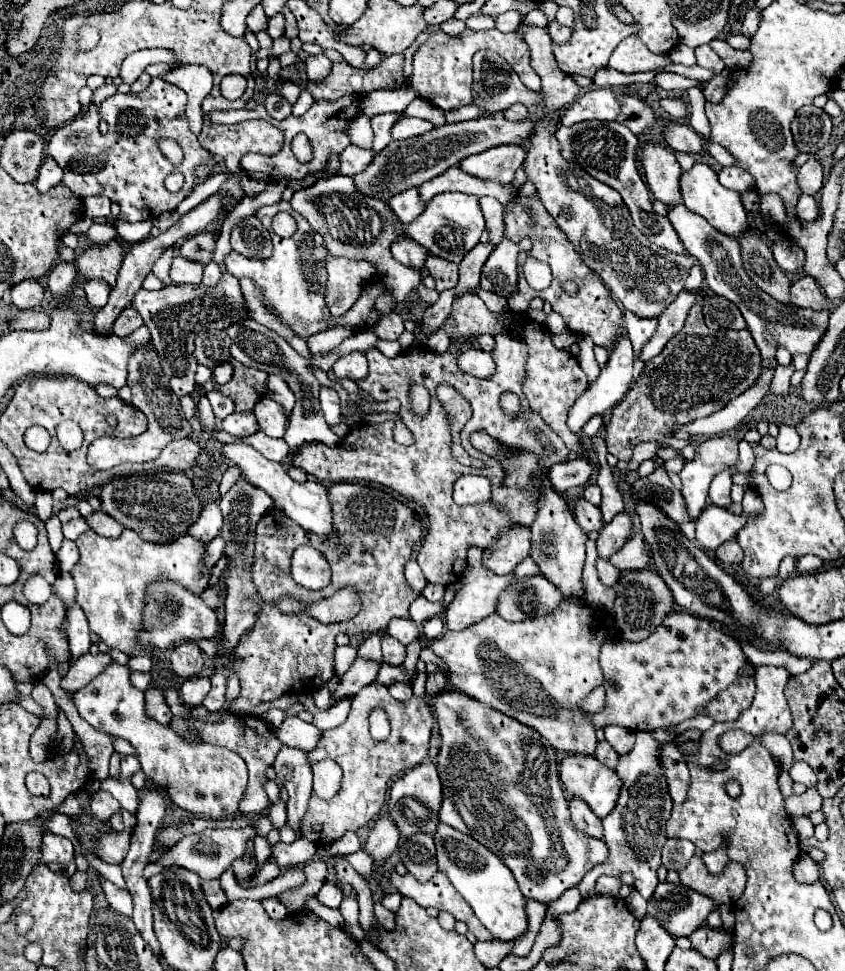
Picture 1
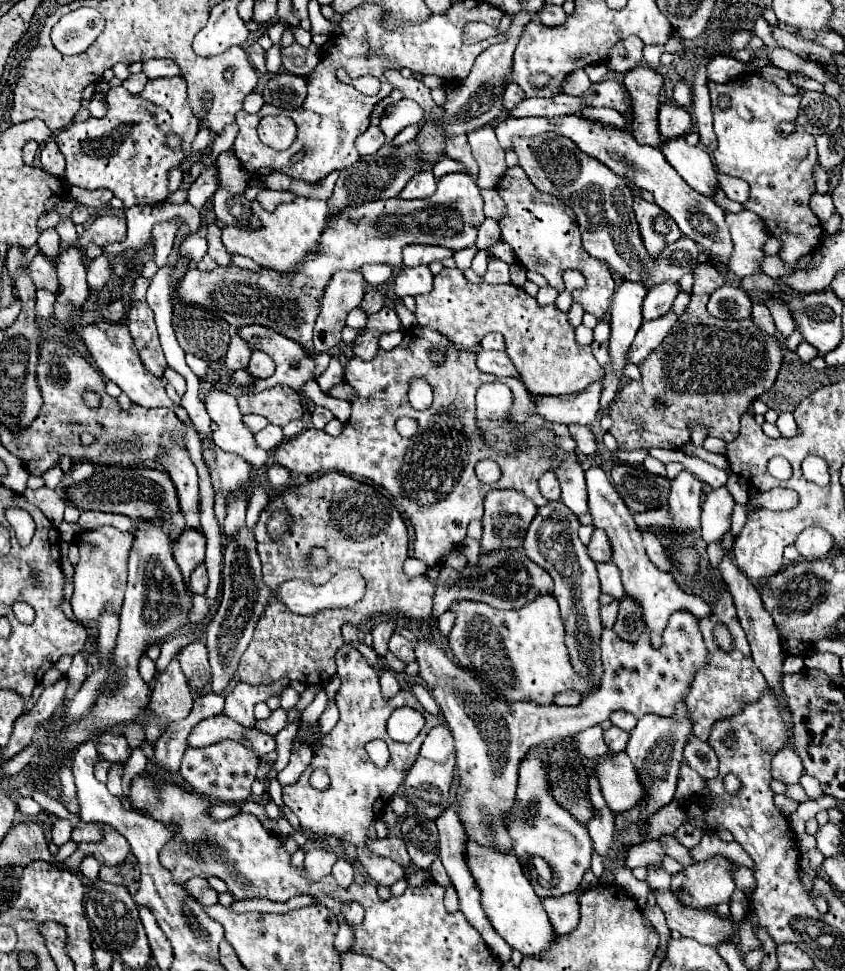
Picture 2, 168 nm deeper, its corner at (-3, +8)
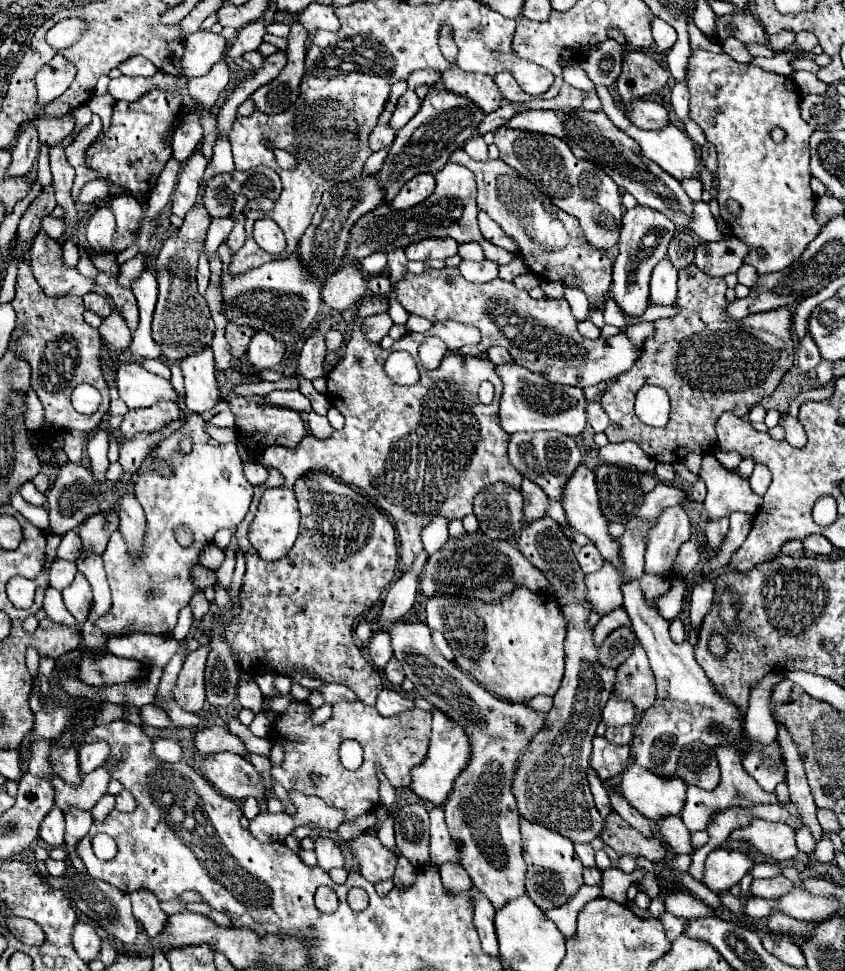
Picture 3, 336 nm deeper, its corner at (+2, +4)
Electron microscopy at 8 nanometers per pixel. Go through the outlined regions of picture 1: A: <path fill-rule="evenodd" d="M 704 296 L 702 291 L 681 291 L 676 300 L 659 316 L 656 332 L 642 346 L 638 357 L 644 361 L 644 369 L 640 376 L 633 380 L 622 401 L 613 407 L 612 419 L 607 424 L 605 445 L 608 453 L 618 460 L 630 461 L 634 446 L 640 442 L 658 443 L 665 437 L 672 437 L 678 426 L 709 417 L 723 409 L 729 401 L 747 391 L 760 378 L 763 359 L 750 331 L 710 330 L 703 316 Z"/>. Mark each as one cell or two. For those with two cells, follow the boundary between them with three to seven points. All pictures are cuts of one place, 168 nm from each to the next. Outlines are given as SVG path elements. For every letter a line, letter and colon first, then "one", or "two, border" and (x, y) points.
A: two, border (697, 292), (697, 296), (687, 313), (681, 329), (659, 350), (658, 354), (644, 363)

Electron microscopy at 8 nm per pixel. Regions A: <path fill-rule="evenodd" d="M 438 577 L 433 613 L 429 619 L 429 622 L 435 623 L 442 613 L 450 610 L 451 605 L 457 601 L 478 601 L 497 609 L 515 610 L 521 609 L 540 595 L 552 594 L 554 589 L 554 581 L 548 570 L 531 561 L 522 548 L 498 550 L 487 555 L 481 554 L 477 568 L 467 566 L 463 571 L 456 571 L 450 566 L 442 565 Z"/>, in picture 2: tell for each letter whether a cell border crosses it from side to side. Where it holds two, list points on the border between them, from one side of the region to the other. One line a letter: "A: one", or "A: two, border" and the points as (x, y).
A: one

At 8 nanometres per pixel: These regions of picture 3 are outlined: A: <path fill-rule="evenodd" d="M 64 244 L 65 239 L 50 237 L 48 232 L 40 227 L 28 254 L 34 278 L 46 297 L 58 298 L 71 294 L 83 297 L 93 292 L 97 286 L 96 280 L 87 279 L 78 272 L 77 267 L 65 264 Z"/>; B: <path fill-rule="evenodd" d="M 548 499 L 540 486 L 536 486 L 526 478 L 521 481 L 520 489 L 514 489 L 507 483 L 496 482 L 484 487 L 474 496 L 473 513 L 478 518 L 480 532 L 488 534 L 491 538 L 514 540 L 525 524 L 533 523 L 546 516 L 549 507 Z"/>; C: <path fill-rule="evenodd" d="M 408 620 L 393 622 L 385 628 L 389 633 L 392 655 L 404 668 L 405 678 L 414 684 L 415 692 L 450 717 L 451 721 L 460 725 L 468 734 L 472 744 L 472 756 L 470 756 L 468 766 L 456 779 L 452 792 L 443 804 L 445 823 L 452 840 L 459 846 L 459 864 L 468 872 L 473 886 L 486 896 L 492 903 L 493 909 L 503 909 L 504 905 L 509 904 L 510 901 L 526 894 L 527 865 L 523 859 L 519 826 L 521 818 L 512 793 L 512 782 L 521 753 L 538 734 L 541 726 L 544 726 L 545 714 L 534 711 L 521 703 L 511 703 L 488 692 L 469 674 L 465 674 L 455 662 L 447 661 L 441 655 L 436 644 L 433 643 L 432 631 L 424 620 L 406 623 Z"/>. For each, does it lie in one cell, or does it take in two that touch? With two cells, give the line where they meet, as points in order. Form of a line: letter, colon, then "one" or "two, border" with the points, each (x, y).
A: one
B: two, border (519, 489), (523, 503), (522, 520), (525, 523)
C: one

